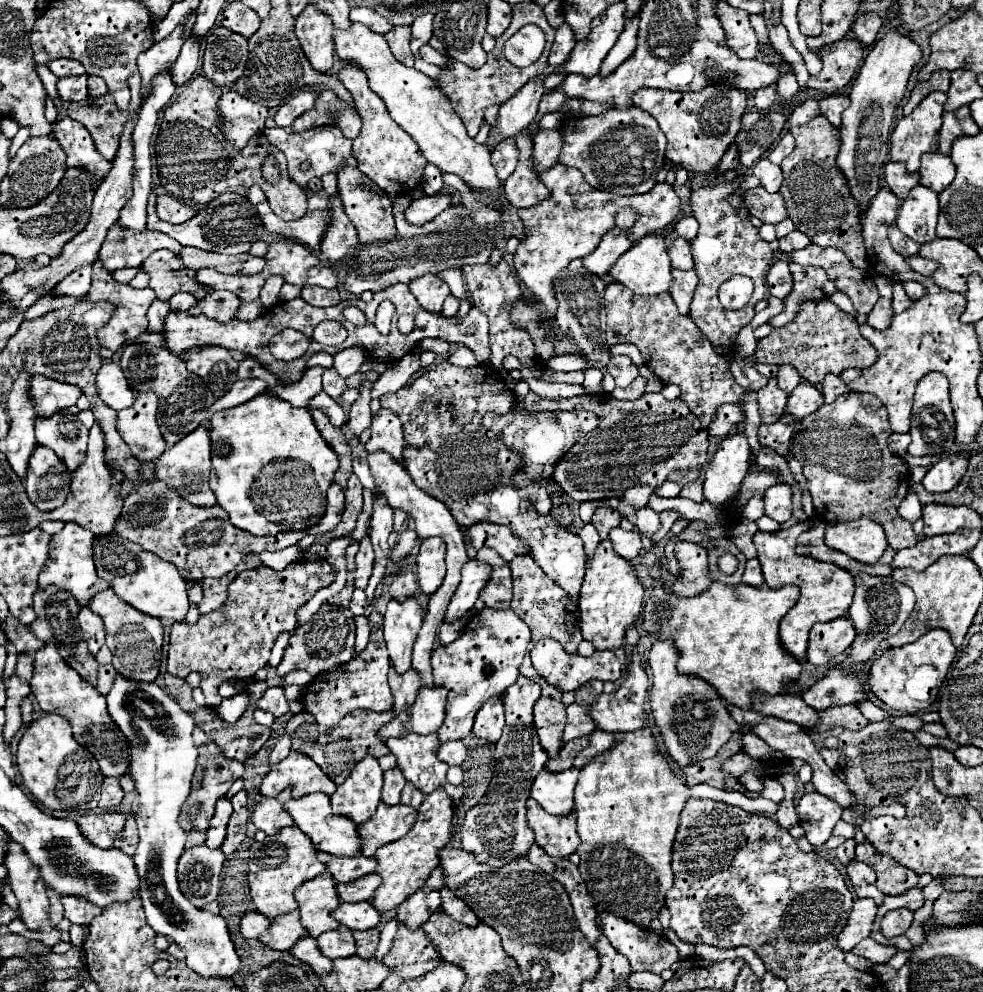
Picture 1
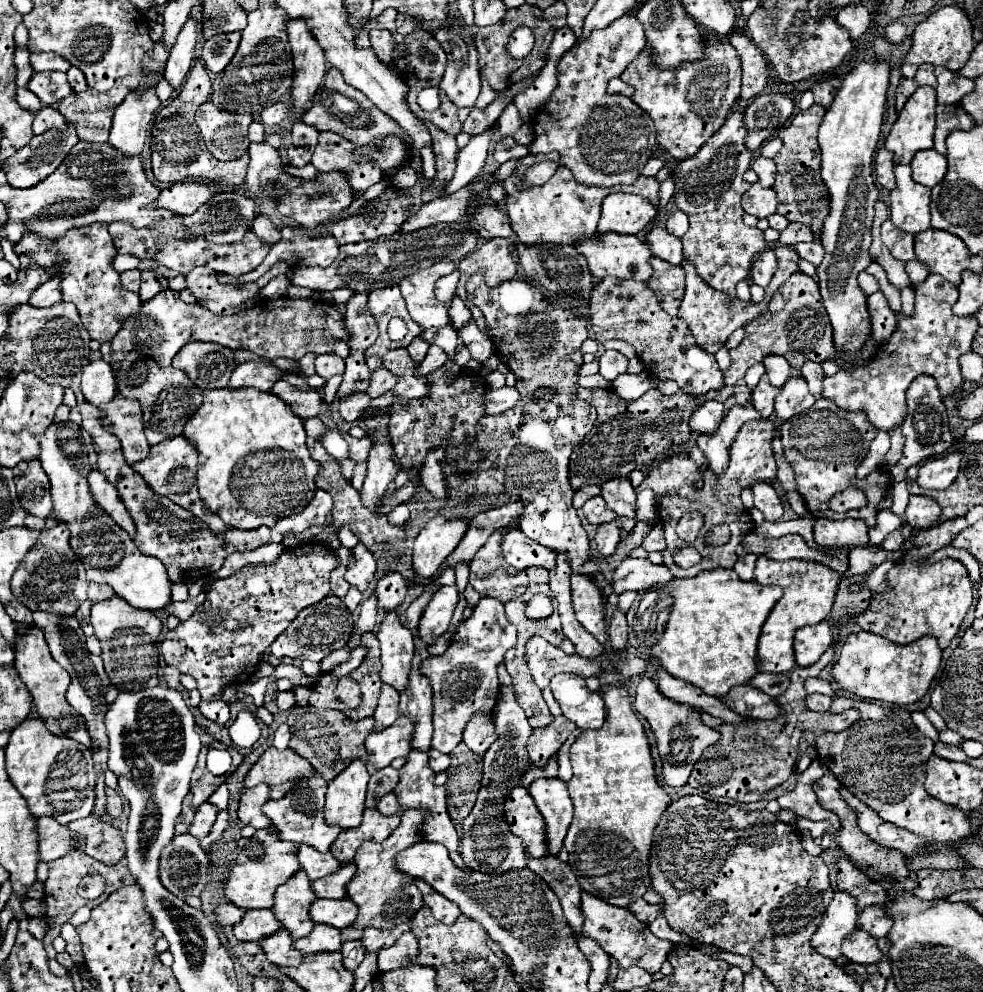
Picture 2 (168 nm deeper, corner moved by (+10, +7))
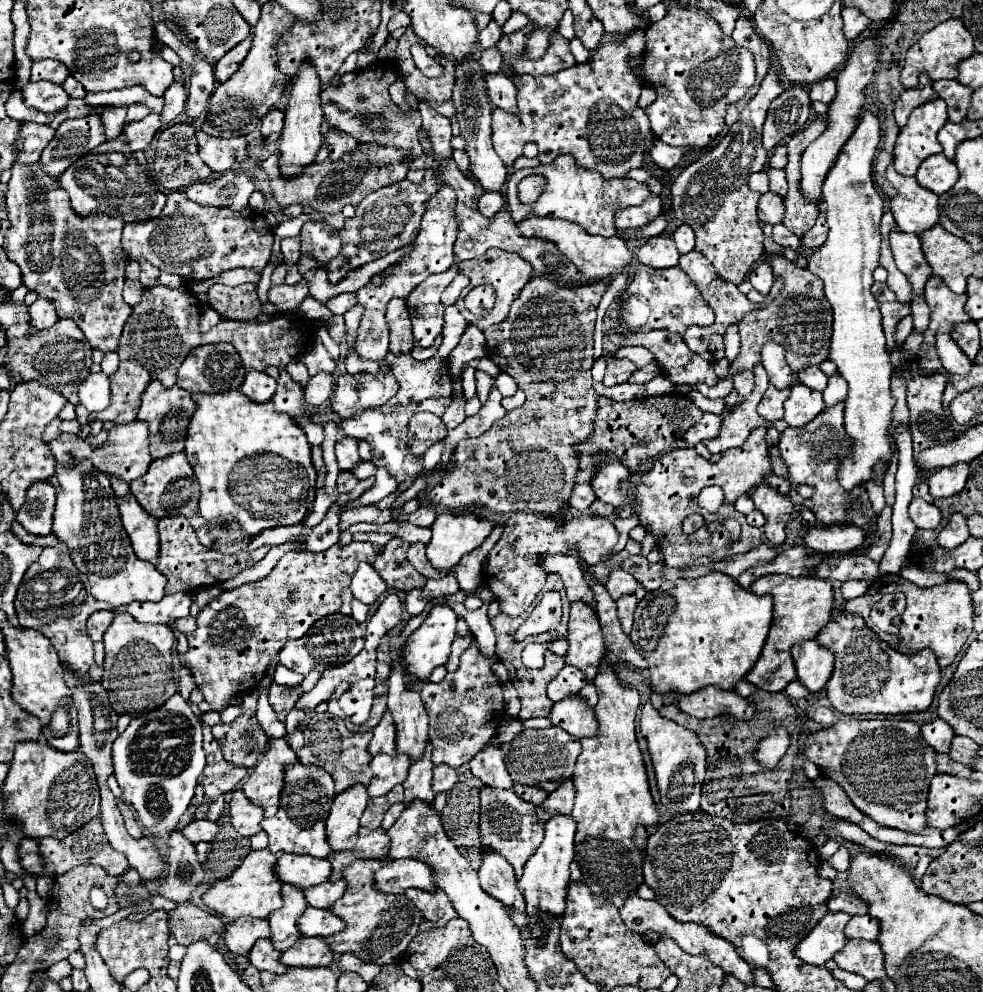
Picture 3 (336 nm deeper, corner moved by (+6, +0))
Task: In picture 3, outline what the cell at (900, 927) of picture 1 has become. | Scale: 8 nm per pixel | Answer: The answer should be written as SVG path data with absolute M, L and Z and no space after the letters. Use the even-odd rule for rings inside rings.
M858 915L852 917L848 927L846 927L846 937L848 939L868 939L874 941L878 937L878 919L872 919L870 915Z

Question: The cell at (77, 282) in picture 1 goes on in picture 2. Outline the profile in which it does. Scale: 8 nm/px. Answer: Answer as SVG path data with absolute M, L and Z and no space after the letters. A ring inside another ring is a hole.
M50 278L46 284L42 284L40 288L36 288L28 300L30 306L36 306L36 308L48 308L56 302L62 300L62 294L60 294L60 282Z

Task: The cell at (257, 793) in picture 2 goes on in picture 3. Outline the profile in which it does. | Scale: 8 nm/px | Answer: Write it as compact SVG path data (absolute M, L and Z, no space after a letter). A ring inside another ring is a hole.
M234 791L230 797L230 819L240 835L252 837L262 831L260 821L264 819L264 811L260 805L250 801L244 791Z

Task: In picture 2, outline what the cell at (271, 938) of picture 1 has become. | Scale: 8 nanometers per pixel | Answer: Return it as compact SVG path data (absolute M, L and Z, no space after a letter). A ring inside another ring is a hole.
M246 910L244 918L234 924L234 936L242 942L258 942L276 930L280 930L280 924L272 910Z

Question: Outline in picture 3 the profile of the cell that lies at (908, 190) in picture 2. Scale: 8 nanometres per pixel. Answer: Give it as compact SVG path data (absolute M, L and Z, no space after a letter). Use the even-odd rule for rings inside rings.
M888 167L888 181L896 187L898 195L890 201L890 211L904 233L924 233L938 223L938 195L920 187L916 177L904 177Z

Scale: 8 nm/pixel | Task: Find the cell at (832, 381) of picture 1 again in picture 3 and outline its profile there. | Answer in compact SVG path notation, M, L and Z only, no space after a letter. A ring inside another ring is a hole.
M808 367L808 369L800 371L798 379L800 379L800 383L804 383L816 391L824 391L826 383L828 383L828 377L818 367Z

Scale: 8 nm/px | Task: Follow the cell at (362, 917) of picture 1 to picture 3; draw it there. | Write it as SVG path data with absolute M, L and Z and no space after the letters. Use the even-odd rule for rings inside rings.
M308 907L304 915L298 919L298 929L304 937L328 937L338 931L342 931L346 923L342 919L334 917L330 909L316 909Z

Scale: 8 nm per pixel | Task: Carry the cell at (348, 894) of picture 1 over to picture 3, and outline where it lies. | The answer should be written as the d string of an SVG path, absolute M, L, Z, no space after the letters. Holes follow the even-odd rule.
M340 879L338 883L322 883L322 885L314 885L304 889L306 901L310 907L320 907L320 909L328 909L336 899L342 897L342 893L346 891L346 881Z

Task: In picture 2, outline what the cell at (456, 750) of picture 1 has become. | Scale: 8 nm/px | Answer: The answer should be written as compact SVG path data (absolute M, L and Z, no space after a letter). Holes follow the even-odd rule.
M430 750L428 756L430 756L430 768L432 768L436 774L448 770L448 766L450 766L450 756L446 756L446 754L438 752L438 750Z

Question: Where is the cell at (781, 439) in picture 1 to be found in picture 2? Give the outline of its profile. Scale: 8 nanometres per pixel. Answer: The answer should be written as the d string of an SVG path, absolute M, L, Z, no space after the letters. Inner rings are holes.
M754 420L754 422L746 422L734 444L730 446L730 464L728 468L720 474L712 474L708 468L702 470L702 466L698 466L694 460L690 460L688 452L684 454L674 454L666 460L662 460L658 466L654 466L644 482L642 482L642 488L650 488L656 496L656 508L658 508L658 514L660 514L660 520L662 524L670 526L674 522L680 520L682 514L686 512L692 512L692 510L698 510L702 516L704 516L704 530L700 532L700 536L688 544L684 540L680 540L676 536L676 532L666 532L666 544L668 544L668 550L664 552L666 558L668 558L668 564L672 564L672 554L674 550L682 548L682 546L692 546L700 552L702 556L702 562L696 564L692 570L688 572L672 572L676 578L684 578L684 576L696 576L698 572L702 570L712 570L712 568L732 568L734 562L738 560L736 556L736 546L744 540L746 534L750 534L754 530L754 522L748 514L748 510L742 506L740 502L740 492L744 488L748 488L750 484L762 480L762 482L770 482L776 478L776 462L774 462L774 456L772 456L772 436L774 436L774 422L772 420ZM702 480L706 486L700 490L696 488L694 484ZM718 524L728 524L730 530L732 530L732 538L728 544L724 546L704 546L704 534L710 532L714 526Z

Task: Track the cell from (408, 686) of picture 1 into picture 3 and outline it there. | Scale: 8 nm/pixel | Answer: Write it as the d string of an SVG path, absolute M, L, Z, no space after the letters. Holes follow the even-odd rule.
M386 711L384 717L382 717L382 721L374 727L374 731L372 731L374 737L372 737L370 745L368 745L368 751L370 751L372 755L376 755L376 753L388 753L388 755L394 755L394 751L396 751L396 747L394 747L396 727L394 727L392 721L394 721L394 719L392 719L390 711Z

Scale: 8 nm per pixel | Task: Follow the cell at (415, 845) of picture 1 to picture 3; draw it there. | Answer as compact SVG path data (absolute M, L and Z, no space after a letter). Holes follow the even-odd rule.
M356 859L350 863L342 877L346 879L348 887L346 893L330 907L334 915L346 921L346 931L326 937L326 943L332 947L334 953L354 953L366 963L396 963L404 955L410 939L418 933L422 923L422 913L414 903L410 903L404 895L388 895L374 887L374 873L388 863L390 859Z

